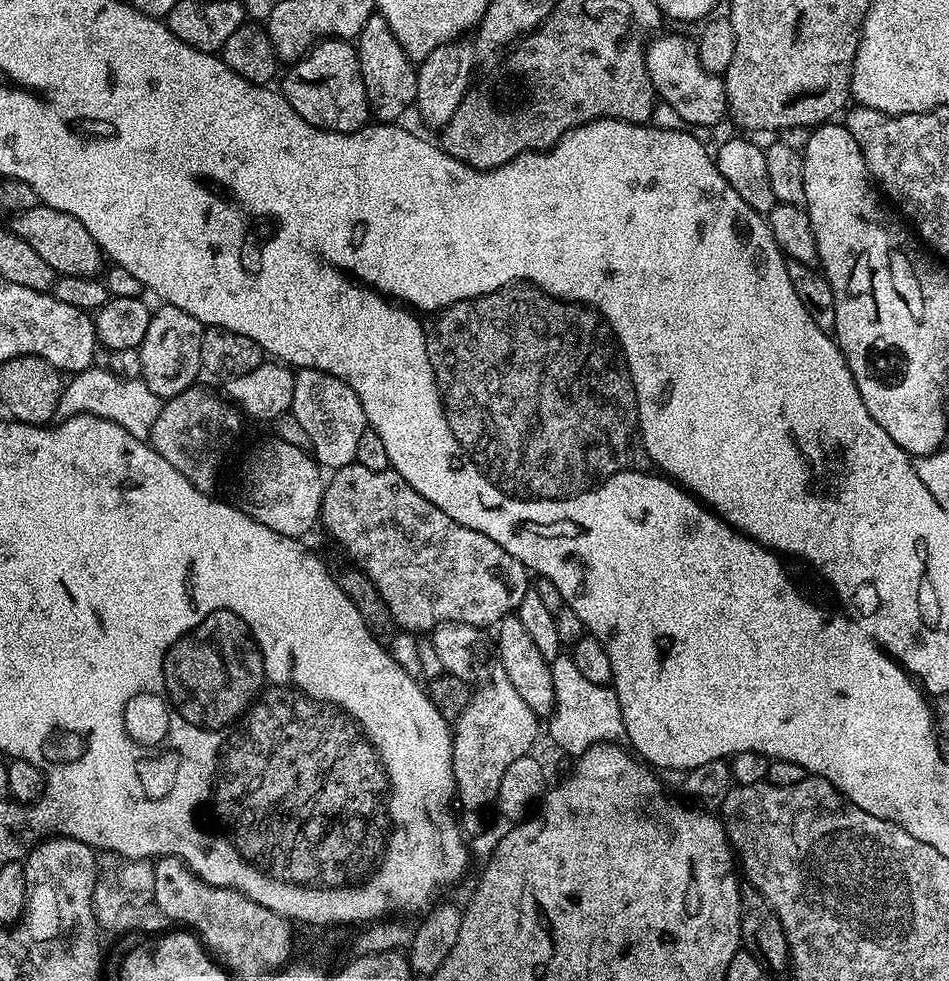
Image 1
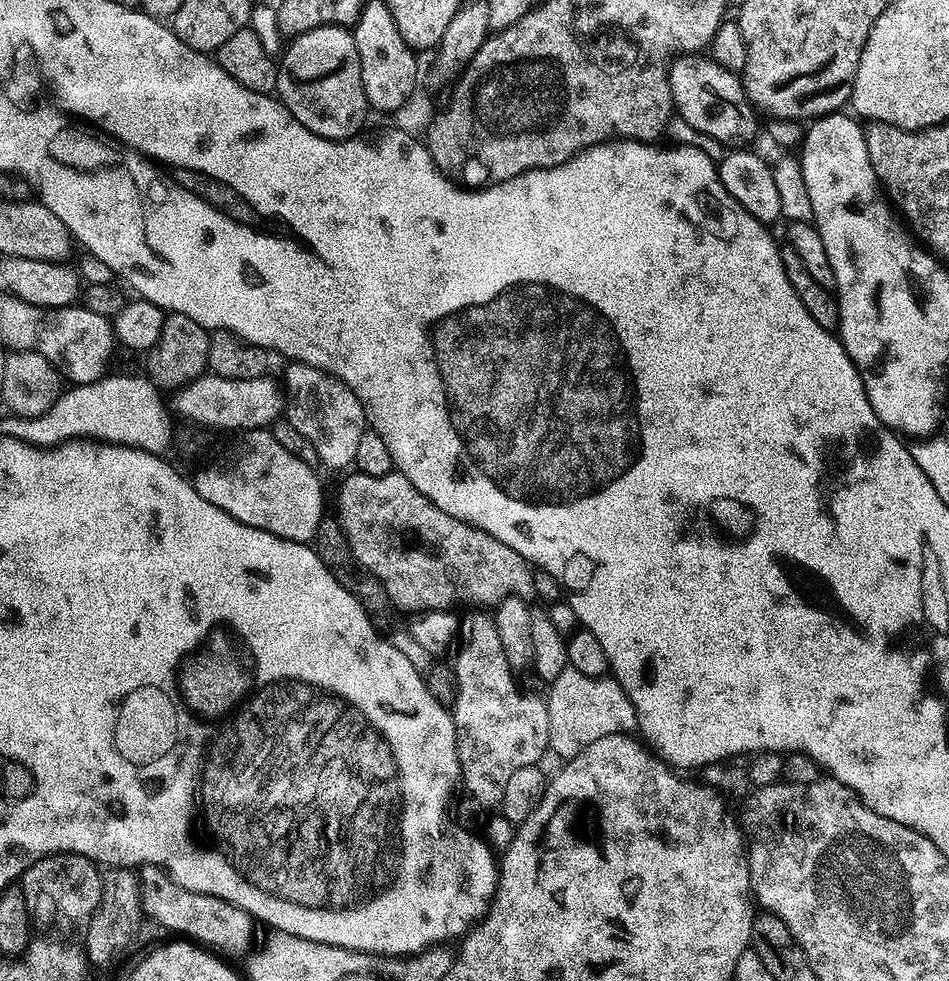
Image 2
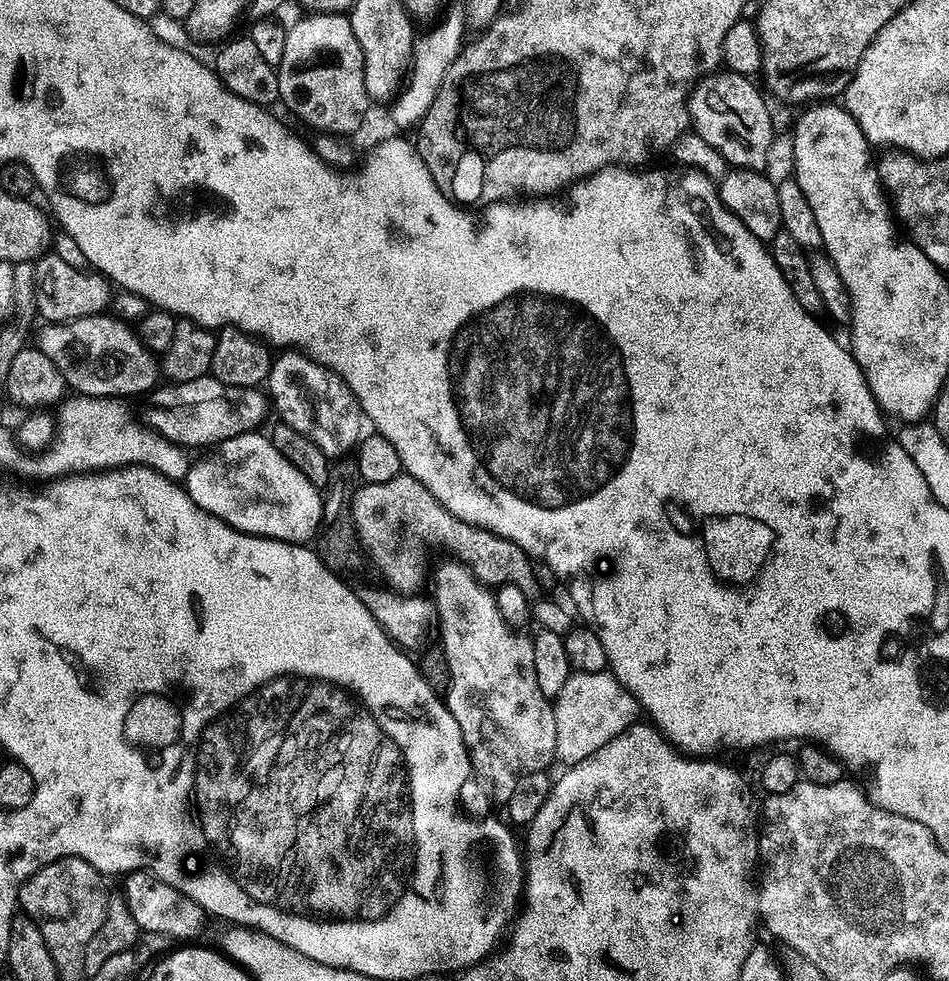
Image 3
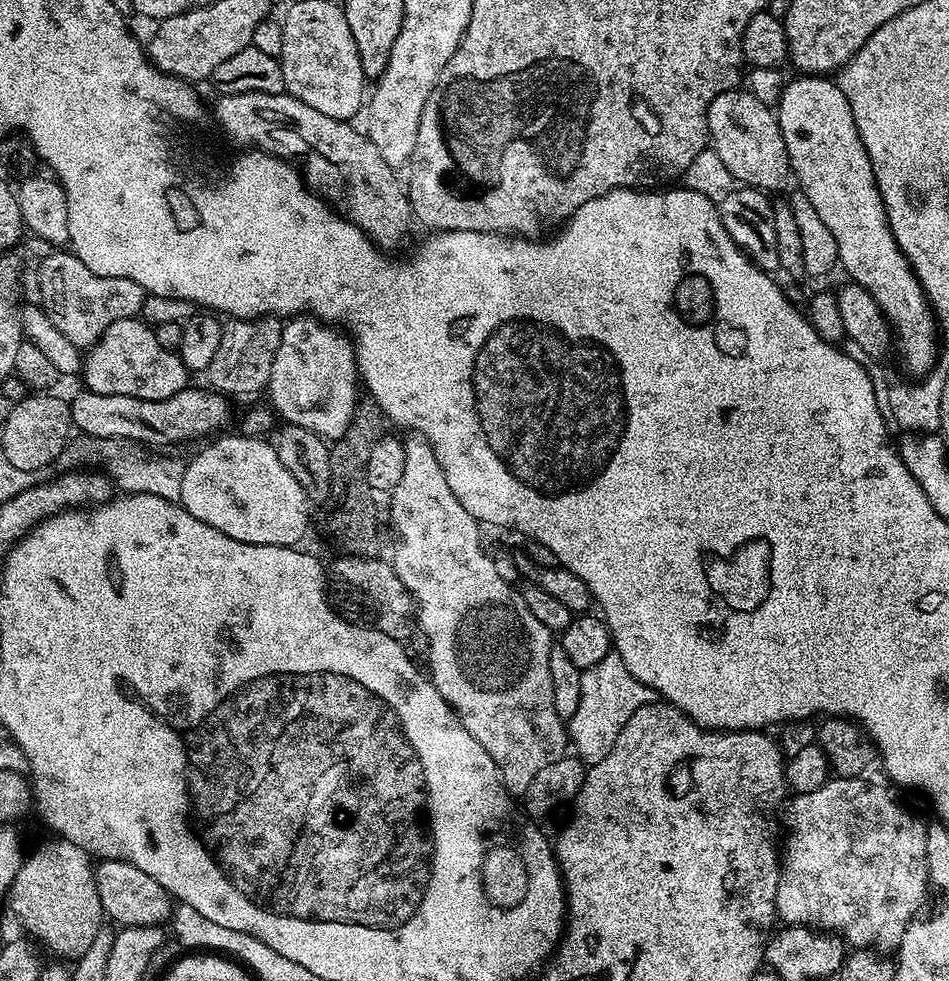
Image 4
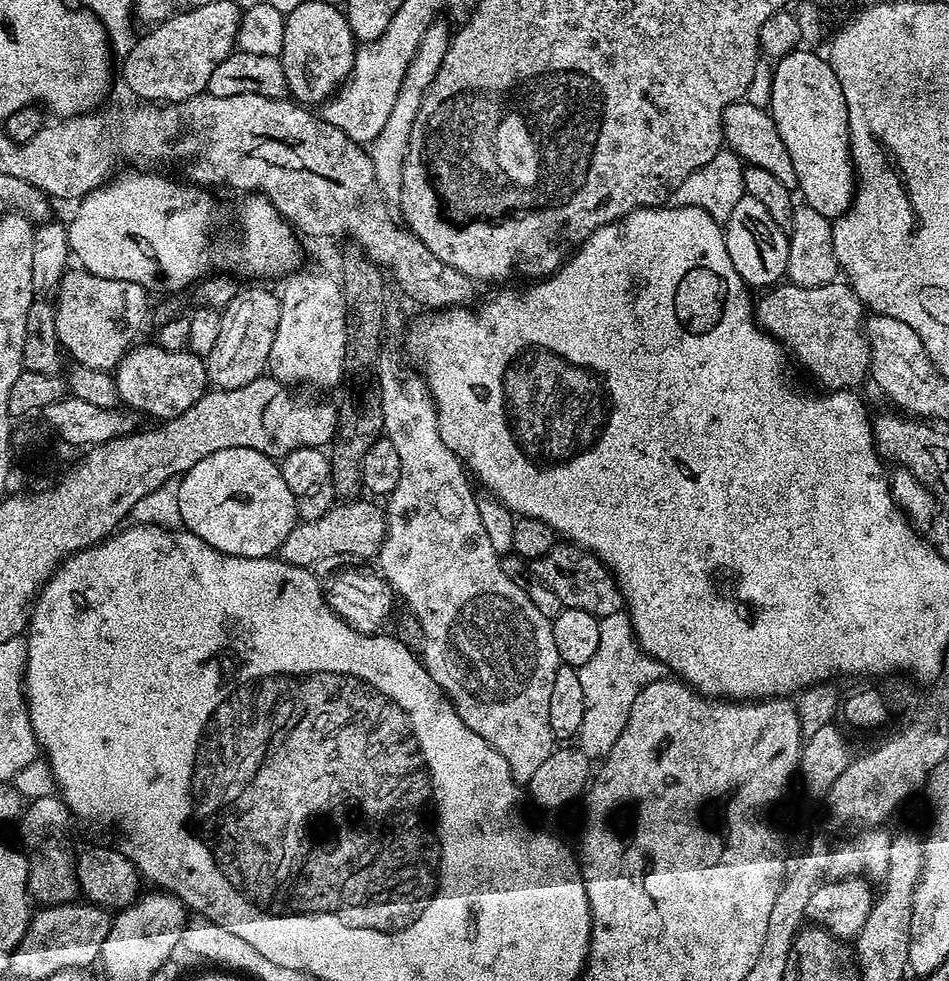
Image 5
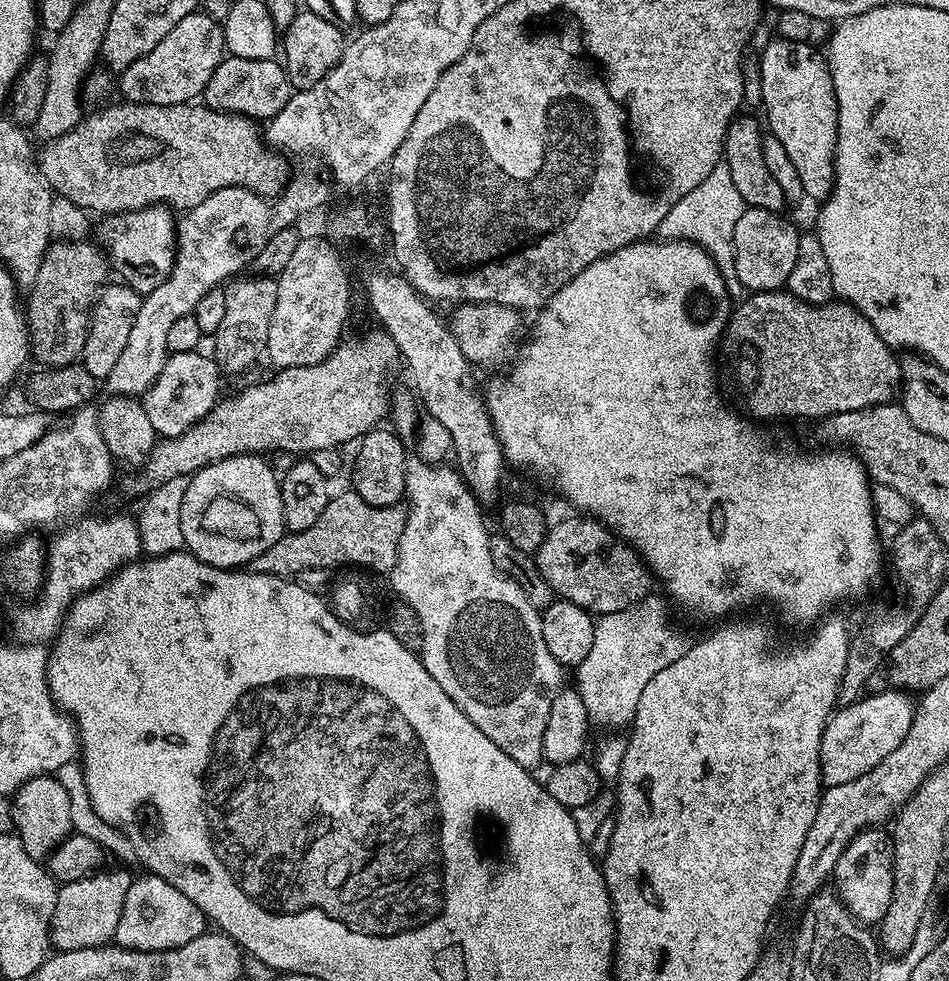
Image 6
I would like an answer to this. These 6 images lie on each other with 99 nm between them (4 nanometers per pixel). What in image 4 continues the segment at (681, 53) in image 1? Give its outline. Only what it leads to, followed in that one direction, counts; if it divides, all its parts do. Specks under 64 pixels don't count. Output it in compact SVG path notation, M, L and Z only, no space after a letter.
M733 90L723 92L710 102L708 107L708 134L710 146L722 158L726 170L730 170L733 181L741 185L758 188L765 193L773 194L779 188L790 184L790 169L788 166L788 155L786 154L786 142L782 138L782 130L777 113L771 107L763 105L749 90Z

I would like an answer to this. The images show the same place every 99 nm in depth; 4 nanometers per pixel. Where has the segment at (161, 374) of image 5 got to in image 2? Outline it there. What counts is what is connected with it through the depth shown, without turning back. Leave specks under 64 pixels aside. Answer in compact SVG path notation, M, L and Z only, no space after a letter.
M87 306L70 308L49 308L40 311L38 338L32 351L42 354L55 366L61 377L67 378L72 384L90 384L98 382L109 375L112 355L118 349L118 341L111 319L102 314L94 314Z

